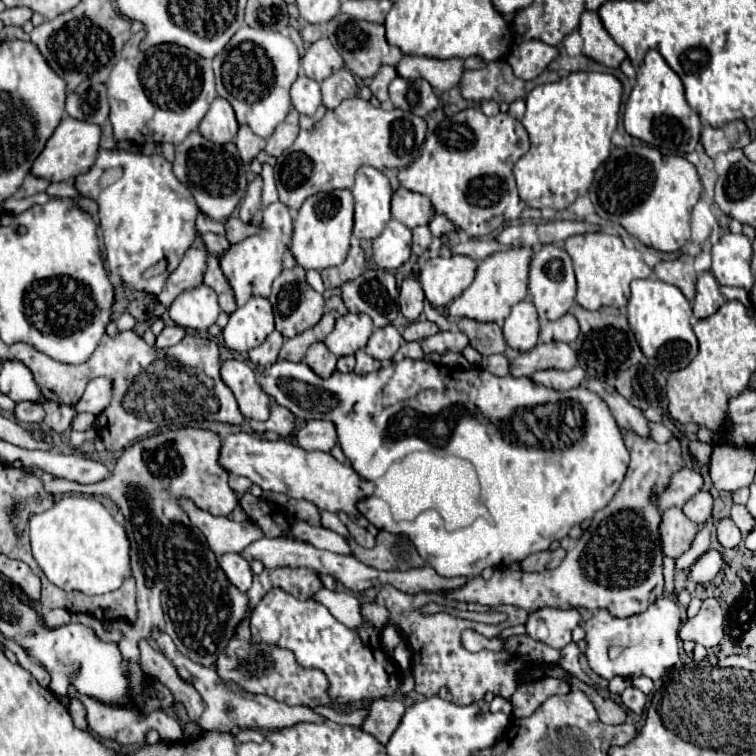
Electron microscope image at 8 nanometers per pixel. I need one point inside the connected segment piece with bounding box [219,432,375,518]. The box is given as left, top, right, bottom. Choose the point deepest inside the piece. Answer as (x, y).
(279, 466)

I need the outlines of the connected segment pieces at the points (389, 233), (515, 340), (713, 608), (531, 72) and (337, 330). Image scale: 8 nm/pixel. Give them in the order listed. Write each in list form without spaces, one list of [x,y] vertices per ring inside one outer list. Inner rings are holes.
[[[395,218],[389,220],[383,234],[375,238],[372,243],[373,258],[379,268],[395,270],[411,256],[412,233],[407,226],[397,222]]]
[[[529,298],[511,308],[511,314],[503,324],[503,336],[505,342],[519,352],[527,352],[537,344],[539,320],[537,310]]]
[[[707,598],[703,600],[703,606],[699,610],[699,614],[695,618],[689,618],[681,630],[679,630],[679,638],[681,640],[693,640],[697,644],[703,644],[705,648],[713,648],[719,646],[719,642],[723,640],[725,632],[723,632],[723,610],[719,606],[719,602],[715,598]]]
[[[523,40],[507,58],[513,72],[521,80],[537,78],[551,60],[557,58],[557,48],[539,42],[539,40]]]
[[[347,312],[345,316],[337,318],[333,332],[323,342],[337,358],[341,358],[347,354],[355,354],[359,348],[365,348],[371,332],[373,322],[367,314]]]

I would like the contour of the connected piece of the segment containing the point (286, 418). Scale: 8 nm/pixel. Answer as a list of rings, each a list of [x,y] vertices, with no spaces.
[[[271,404],[271,416],[265,420],[265,422],[259,422],[259,420],[249,420],[249,424],[251,424],[251,428],[255,430],[255,432],[265,432],[265,430],[273,430],[273,432],[277,432],[279,436],[289,436],[291,432],[293,432],[293,428],[295,428],[295,416],[289,412],[289,410],[285,410],[283,406],[279,406],[279,404]]]

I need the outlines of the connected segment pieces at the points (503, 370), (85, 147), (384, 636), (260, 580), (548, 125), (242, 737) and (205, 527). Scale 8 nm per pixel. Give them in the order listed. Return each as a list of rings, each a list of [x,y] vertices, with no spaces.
[[[491,354],[485,358],[485,364],[483,364],[485,370],[489,370],[491,374],[497,374],[497,376],[507,376],[509,374],[509,360],[503,356],[503,354]]]
[[[65,116],[57,126],[57,130],[53,132],[53,136],[47,140],[45,150],[37,156],[31,172],[45,180],[55,178],[55,182],[67,182],[69,178],[75,180],[79,174],[89,172],[89,168],[93,166],[99,152],[99,138],[101,138],[101,128],[97,124],[77,122],[75,118]]]
[[[385,626],[381,632],[381,642],[383,642],[383,650],[390,655],[392,654],[395,646],[401,642],[401,632],[395,626]]]
[[[265,568],[259,576],[253,576],[253,586],[247,592],[251,606],[257,606],[271,588],[283,588],[295,598],[308,599],[321,588],[321,580],[309,568]]]
[[[573,72],[559,82],[543,84],[529,92],[527,112],[521,122],[529,132],[531,148],[517,160],[513,170],[519,196],[527,206],[563,210],[587,194],[595,170],[609,158],[621,94],[621,82],[601,72]]]
[[[245,728],[245,730],[239,732],[237,740],[239,740],[239,742],[257,742],[257,744],[259,744],[259,742],[265,740],[265,736],[263,736],[259,730],[249,730],[249,728]]]
[[[179,498],[179,506],[185,510],[189,520],[205,534],[211,550],[217,556],[225,552],[241,552],[257,538],[263,538],[261,528],[251,520],[233,522],[227,516],[213,516],[197,508],[189,498]]]

